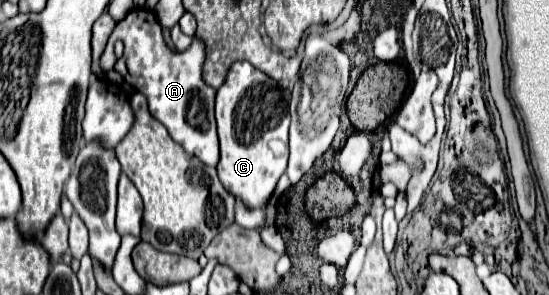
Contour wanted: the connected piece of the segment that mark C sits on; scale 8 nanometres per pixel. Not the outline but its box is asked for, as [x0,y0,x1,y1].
[216,61,290,209]

